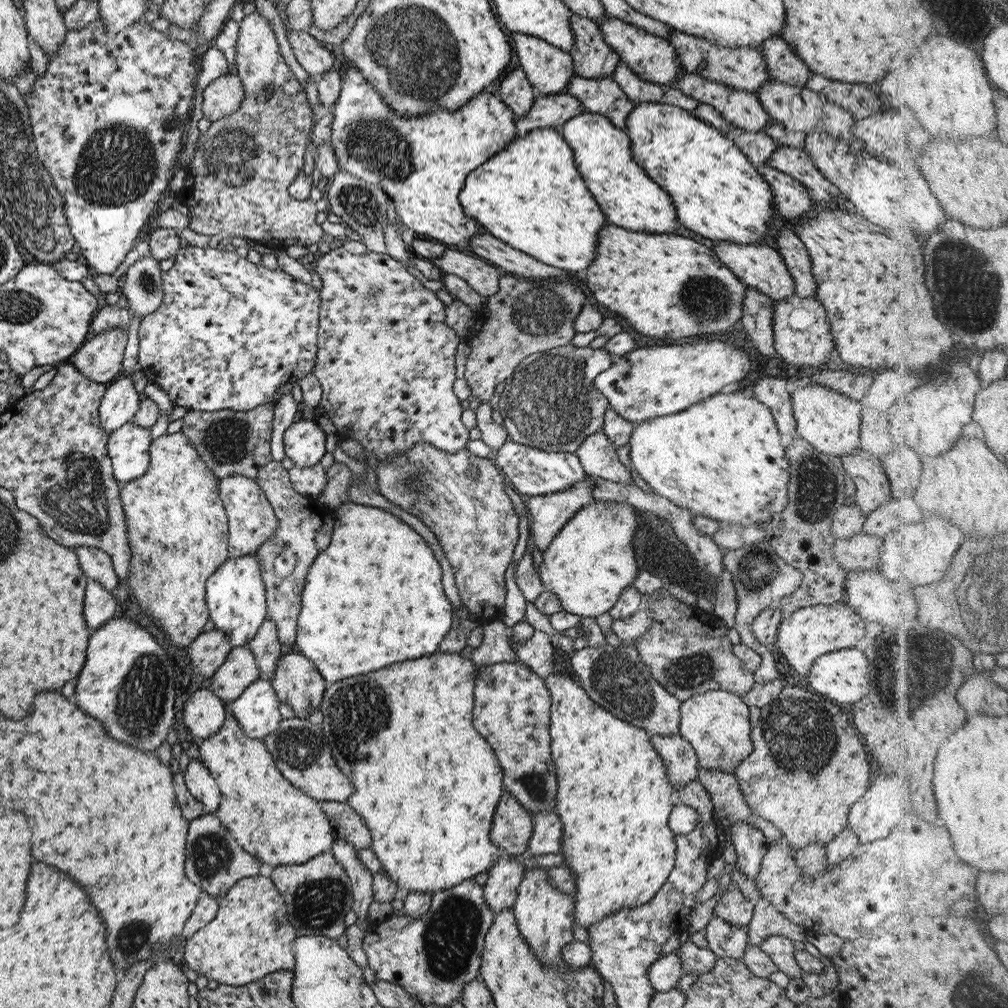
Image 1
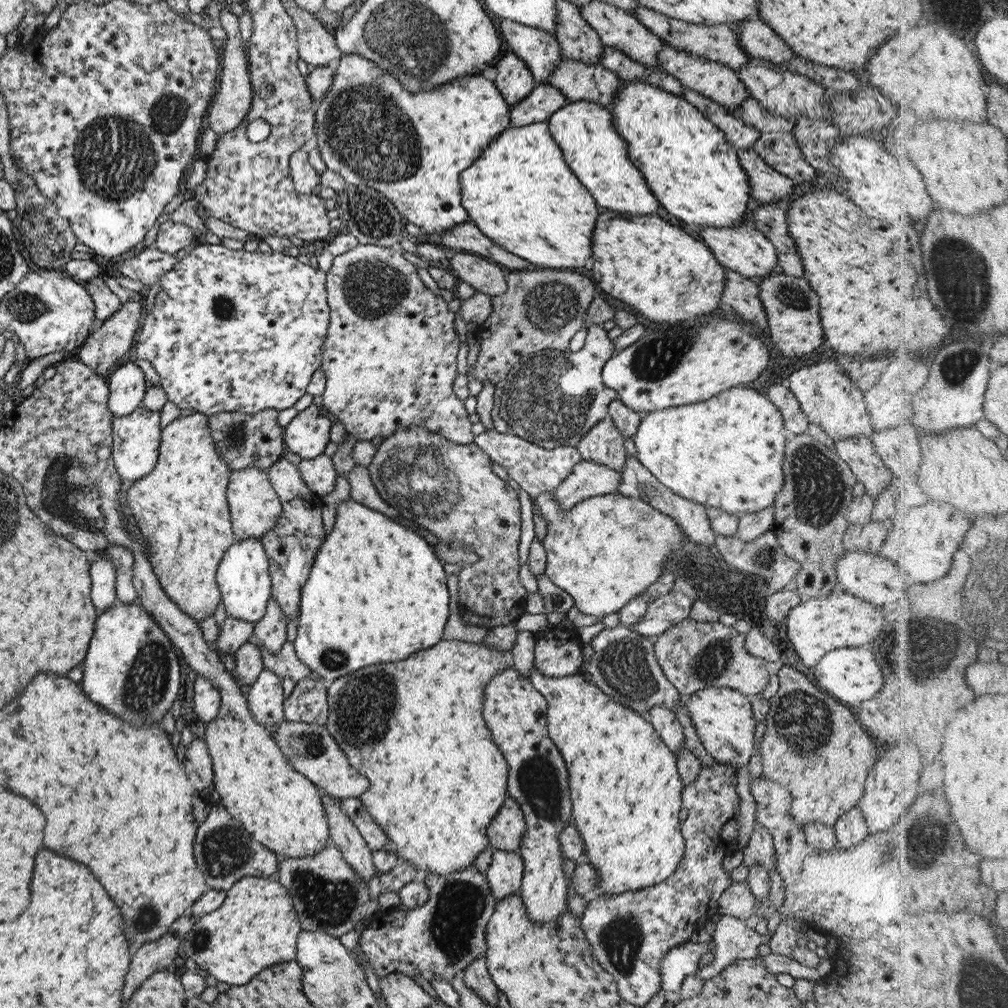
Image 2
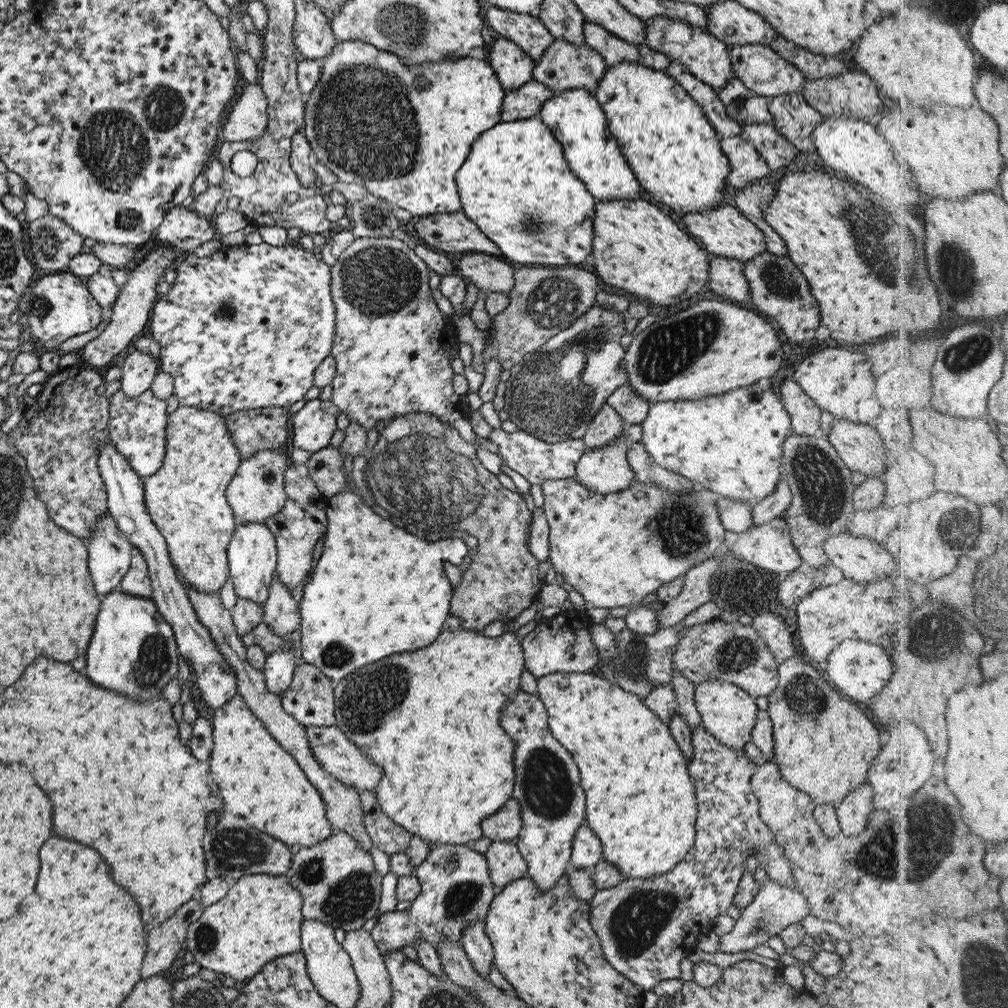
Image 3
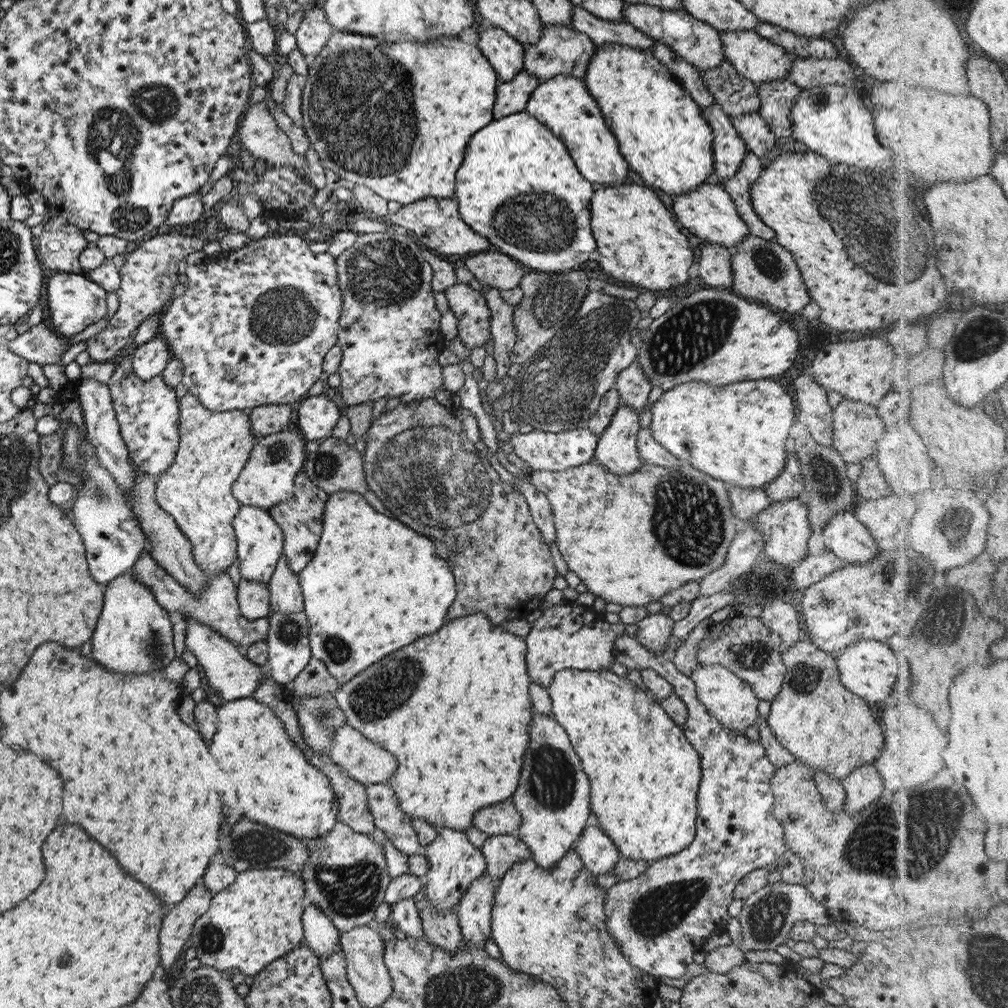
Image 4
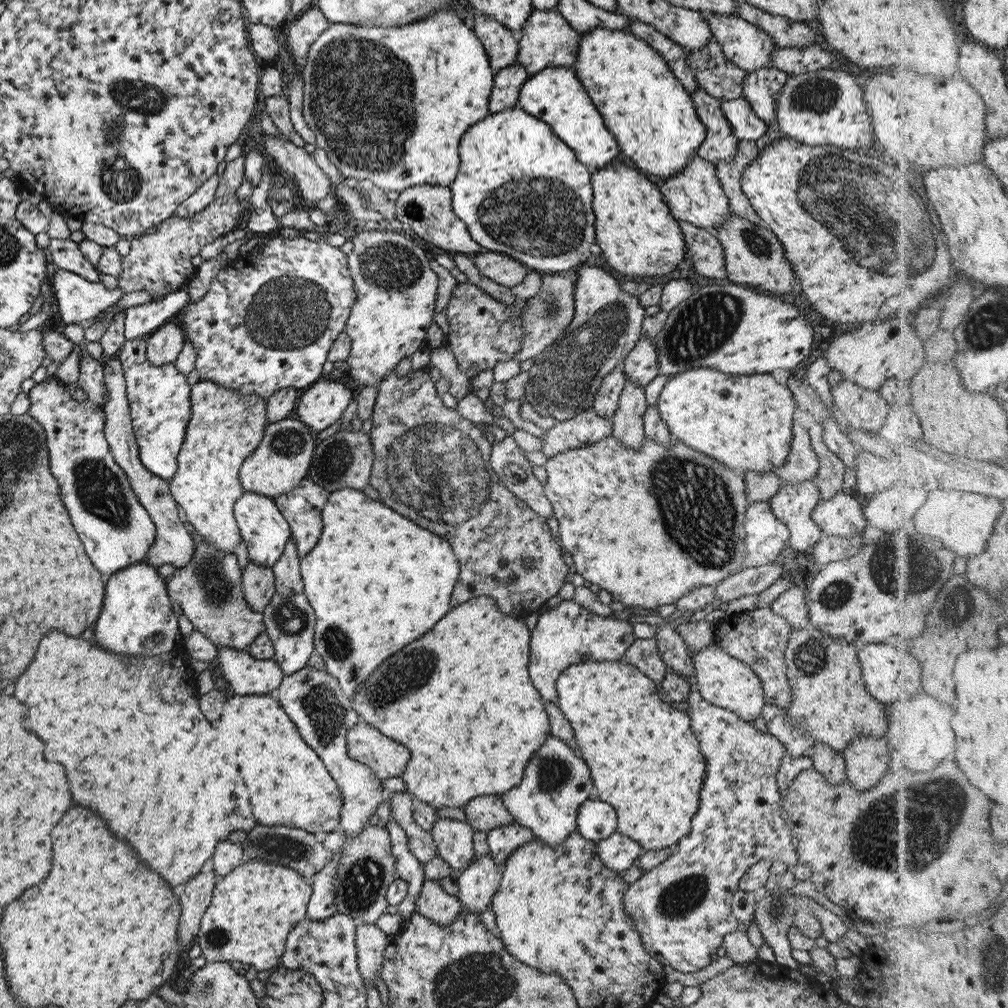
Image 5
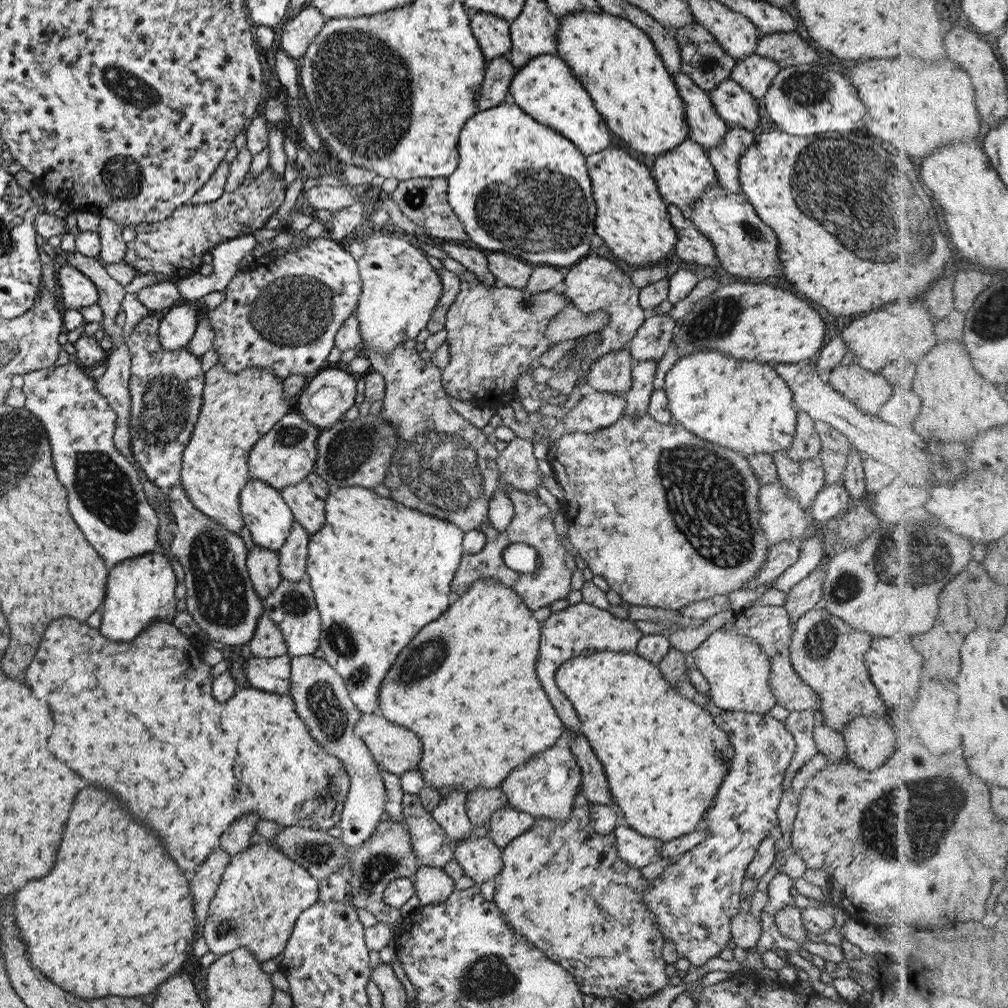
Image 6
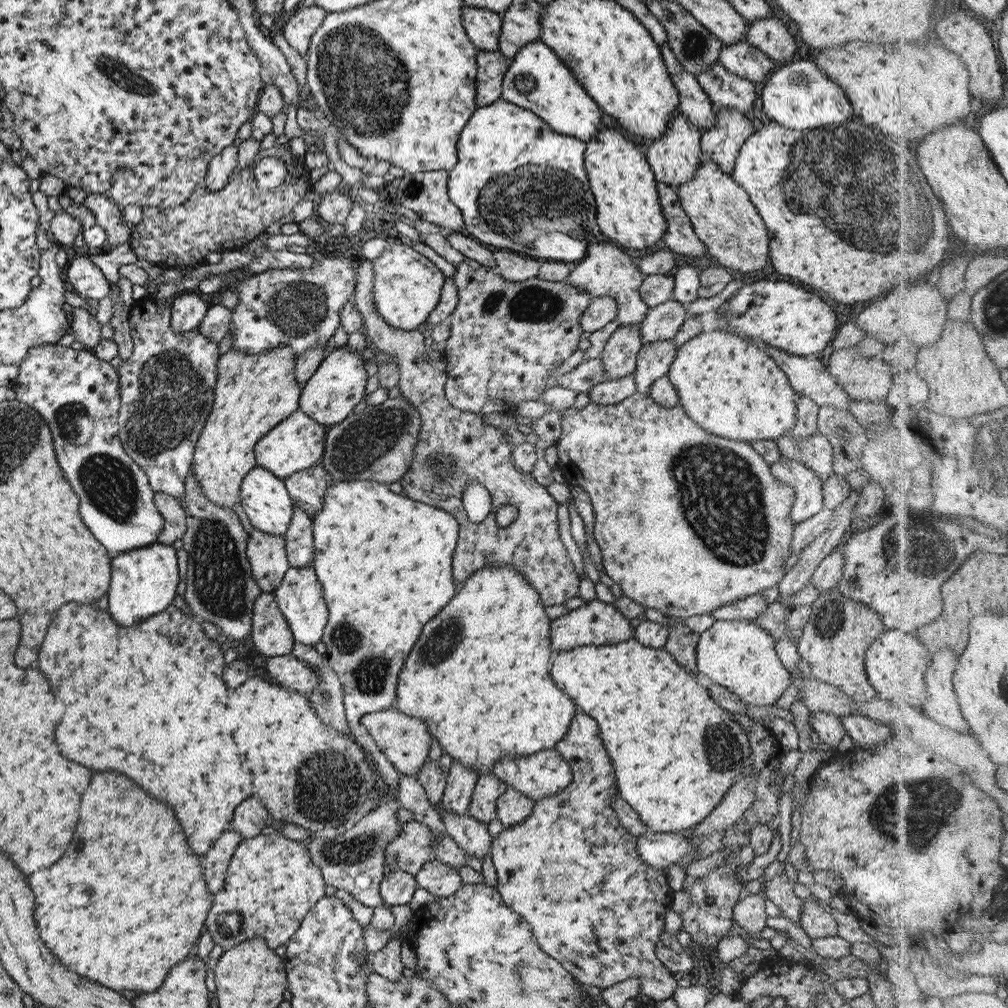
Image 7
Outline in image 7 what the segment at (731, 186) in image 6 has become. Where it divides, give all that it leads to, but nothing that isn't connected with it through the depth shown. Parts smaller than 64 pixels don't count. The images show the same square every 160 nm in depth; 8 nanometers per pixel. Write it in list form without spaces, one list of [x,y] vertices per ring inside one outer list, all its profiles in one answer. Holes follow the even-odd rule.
[[[714,109],[714,123],[700,133],[700,149],[724,173],[730,173],[740,146],[753,132],[752,123],[735,109]]]

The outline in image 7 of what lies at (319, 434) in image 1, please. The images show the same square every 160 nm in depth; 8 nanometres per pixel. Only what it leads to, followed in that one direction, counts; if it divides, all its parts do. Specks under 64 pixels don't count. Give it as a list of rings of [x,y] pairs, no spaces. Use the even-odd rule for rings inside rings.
[[[347,346],[330,347],[325,353],[317,370],[301,386],[298,398],[298,410],[305,416],[326,426],[332,426],[341,422],[346,416],[353,413],[355,404],[365,400],[365,355],[353,351]]]

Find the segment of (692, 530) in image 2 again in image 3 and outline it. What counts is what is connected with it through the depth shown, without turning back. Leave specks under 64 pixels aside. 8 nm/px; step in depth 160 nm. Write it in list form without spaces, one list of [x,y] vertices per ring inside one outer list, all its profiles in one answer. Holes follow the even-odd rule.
[[[641,441],[630,442],[626,452],[626,459],[631,467],[635,480],[653,483],[661,488],[683,492],[691,488],[691,482],[679,474],[673,474],[659,466],[644,449]]]

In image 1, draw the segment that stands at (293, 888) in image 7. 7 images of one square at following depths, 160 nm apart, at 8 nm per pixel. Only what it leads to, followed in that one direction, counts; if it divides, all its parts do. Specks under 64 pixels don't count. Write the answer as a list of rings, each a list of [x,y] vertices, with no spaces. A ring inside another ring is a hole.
[[[250,876],[237,880],[220,896],[217,914],[204,927],[186,938],[182,958],[185,966],[219,985],[241,986],[294,965],[292,943],[295,931],[286,916],[286,906],[270,877]]]

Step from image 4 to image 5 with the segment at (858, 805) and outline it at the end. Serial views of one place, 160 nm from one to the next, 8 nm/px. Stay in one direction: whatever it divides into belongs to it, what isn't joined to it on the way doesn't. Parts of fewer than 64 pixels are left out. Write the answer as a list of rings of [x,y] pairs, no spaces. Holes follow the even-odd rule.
[[[885,737],[853,738],[841,753],[846,779],[860,791],[874,787],[888,770],[890,758]]]

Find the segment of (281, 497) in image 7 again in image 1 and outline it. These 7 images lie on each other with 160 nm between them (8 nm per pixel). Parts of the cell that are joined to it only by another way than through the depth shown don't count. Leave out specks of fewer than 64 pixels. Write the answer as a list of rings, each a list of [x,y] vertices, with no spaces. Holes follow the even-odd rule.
[[[253,555],[226,559],[208,576],[205,583],[205,602],[208,620],[223,631],[232,648],[248,644],[266,619],[265,589],[260,575],[260,564]]]

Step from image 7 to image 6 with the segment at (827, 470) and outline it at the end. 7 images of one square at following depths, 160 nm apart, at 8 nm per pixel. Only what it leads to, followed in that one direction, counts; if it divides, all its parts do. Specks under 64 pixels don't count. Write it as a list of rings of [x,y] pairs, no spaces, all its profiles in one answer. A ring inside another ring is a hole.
[[[785,451],[772,455],[776,466],[777,482],[783,486],[801,508],[809,510],[819,489],[825,485],[822,466],[817,458],[791,462]]]

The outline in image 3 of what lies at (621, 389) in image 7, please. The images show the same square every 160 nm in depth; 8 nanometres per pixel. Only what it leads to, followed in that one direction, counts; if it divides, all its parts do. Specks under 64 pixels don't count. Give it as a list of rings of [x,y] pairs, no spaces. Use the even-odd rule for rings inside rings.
[[[492,429],[488,440],[497,445],[497,454],[501,456],[511,471],[521,475],[529,484],[539,484],[542,480],[571,478],[575,473],[575,465],[584,453],[582,439],[567,439],[548,443],[523,431],[505,432]]]

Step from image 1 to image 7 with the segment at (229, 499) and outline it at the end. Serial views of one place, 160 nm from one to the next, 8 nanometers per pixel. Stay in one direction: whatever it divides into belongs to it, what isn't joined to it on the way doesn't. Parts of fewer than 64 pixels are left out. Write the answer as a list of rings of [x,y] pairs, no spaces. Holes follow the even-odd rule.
[[[293,411],[286,416],[279,424],[269,429],[253,447],[254,459],[257,466],[267,469],[278,479],[283,480],[286,476],[310,468],[319,463],[323,454],[324,438],[327,431],[326,425],[317,424],[304,412]]]

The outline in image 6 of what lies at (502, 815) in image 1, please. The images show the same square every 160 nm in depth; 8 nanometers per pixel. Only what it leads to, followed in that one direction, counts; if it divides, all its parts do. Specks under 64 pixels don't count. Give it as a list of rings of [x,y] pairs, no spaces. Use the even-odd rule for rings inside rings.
[[[479,787],[466,794],[465,814],[473,826],[486,826],[493,812],[505,806],[507,797],[498,787]]]

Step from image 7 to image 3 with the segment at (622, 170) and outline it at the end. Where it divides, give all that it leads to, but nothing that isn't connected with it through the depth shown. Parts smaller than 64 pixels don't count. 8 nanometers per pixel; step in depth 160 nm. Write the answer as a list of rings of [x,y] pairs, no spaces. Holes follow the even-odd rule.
[[[597,200],[593,216],[593,270],[605,284],[635,294],[648,305],[673,306],[681,300],[695,296],[705,288],[710,254],[697,245],[691,236],[679,230],[679,226],[665,216],[657,206],[637,200]]]

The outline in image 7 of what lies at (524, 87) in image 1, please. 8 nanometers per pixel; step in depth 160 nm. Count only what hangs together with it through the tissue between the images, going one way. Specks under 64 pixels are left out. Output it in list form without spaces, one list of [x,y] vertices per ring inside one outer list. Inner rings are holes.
[[[463,5],[460,10],[467,38],[477,50],[495,50],[498,48],[498,36],[501,30],[501,15],[487,10]]]

